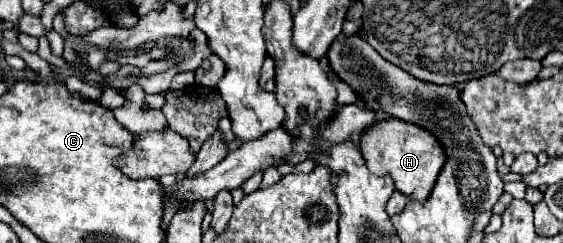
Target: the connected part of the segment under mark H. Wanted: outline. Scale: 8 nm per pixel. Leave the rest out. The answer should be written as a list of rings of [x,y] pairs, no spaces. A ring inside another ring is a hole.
[[[380,119],[366,127],[364,137],[360,137],[360,151],[372,173],[390,175],[394,179],[394,187],[416,201],[424,201],[424,197],[428,197],[432,181],[436,181],[436,173],[440,173],[440,165],[444,165],[444,149],[440,149],[436,137],[418,125],[404,123],[400,119]]]

